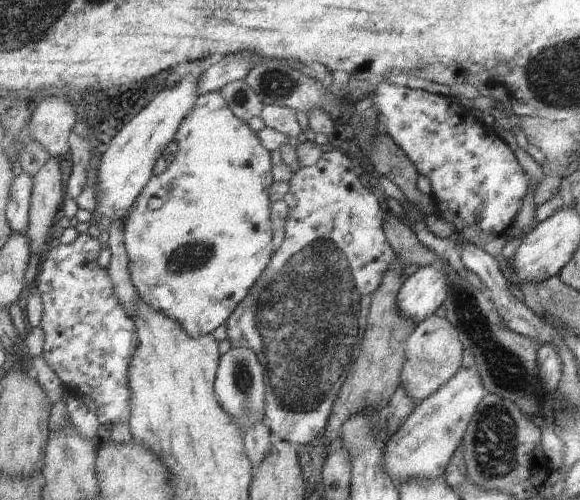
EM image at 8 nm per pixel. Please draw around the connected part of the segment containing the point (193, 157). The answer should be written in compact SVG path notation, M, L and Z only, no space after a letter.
M213 91L207 95L201 95L193 111L189 111L189 117L183 119L179 131L177 131L176 141L179 143L180 151L177 158L171 161L168 168L159 176L153 177L145 187L140 198L128 212L126 219L125 248L129 253L132 283L141 299L145 299L145 304L155 307L157 311L163 311L163 315L177 319L183 329L191 335L197 337L213 333L217 327L226 326L233 311L243 303L243 299L251 293L251 290L257 285L261 275L264 275L269 263L272 263L273 255L276 254L276 248L273 244L273 211L269 189L273 185L273 161L271 153L264 144L261 143L259 135L249 127L243 119L239 119L233 109L227 103L226 93L223 91Z

